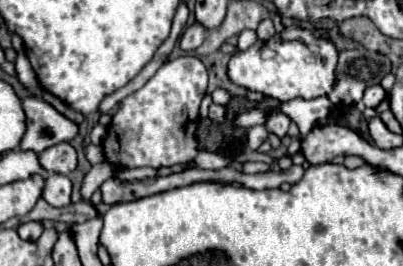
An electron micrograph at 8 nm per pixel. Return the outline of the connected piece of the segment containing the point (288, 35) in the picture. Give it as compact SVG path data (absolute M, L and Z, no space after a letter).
M285 27L269 41L255 41L247 51L237 51L229 61L229 77L251 91L259 91L279 103L291 99L315 99L329 95L337 83L337 47L329 37L315 37L307 27Z

